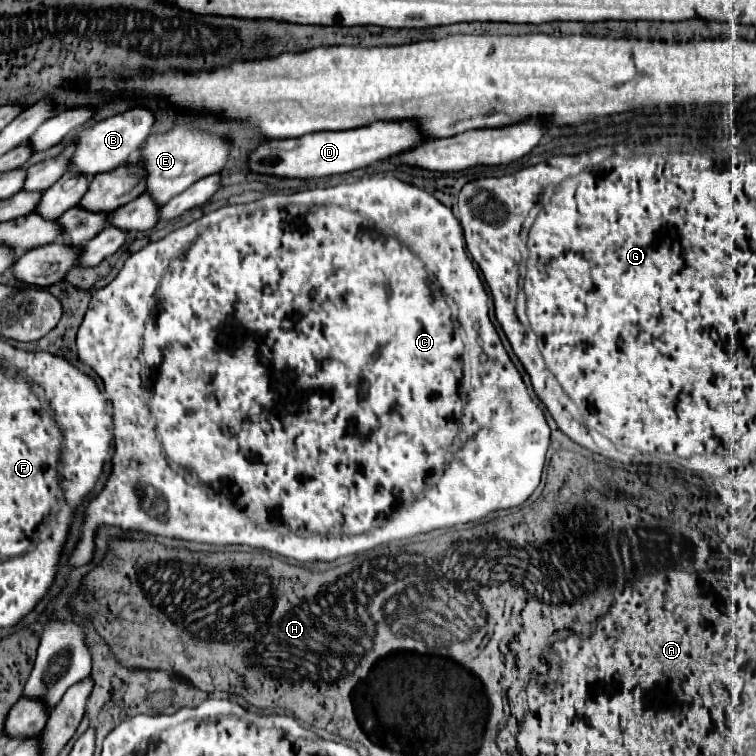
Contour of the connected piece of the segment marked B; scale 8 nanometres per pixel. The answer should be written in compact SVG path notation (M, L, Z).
M134 108L124 114L116 114L108 120L94 124L92 128L84 128L80 134L72 138L74 154L70 156L70 168L80 170L84 176L96 176L102 172L110 172L128 162L128 158L144 144L150 128L154 126L154 114L146 108Z

